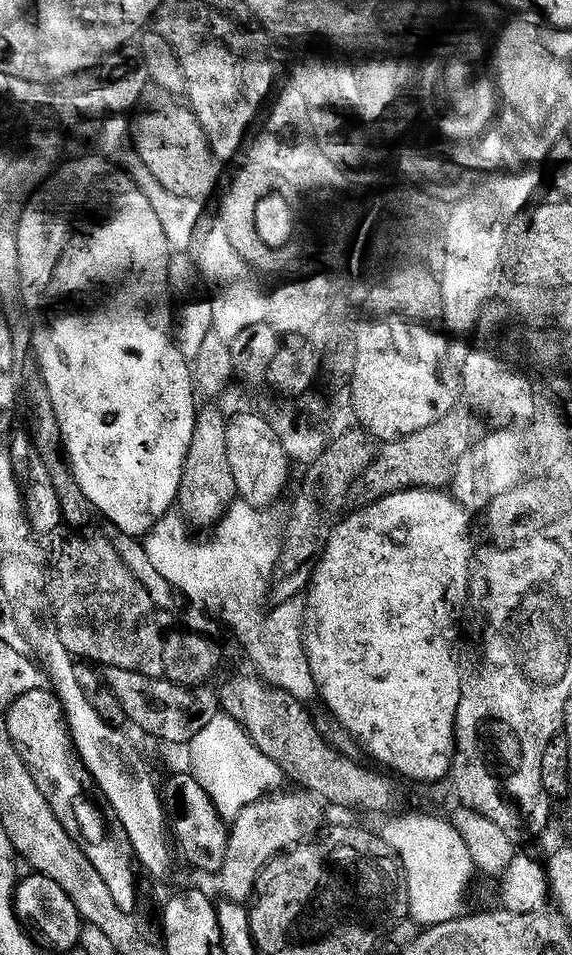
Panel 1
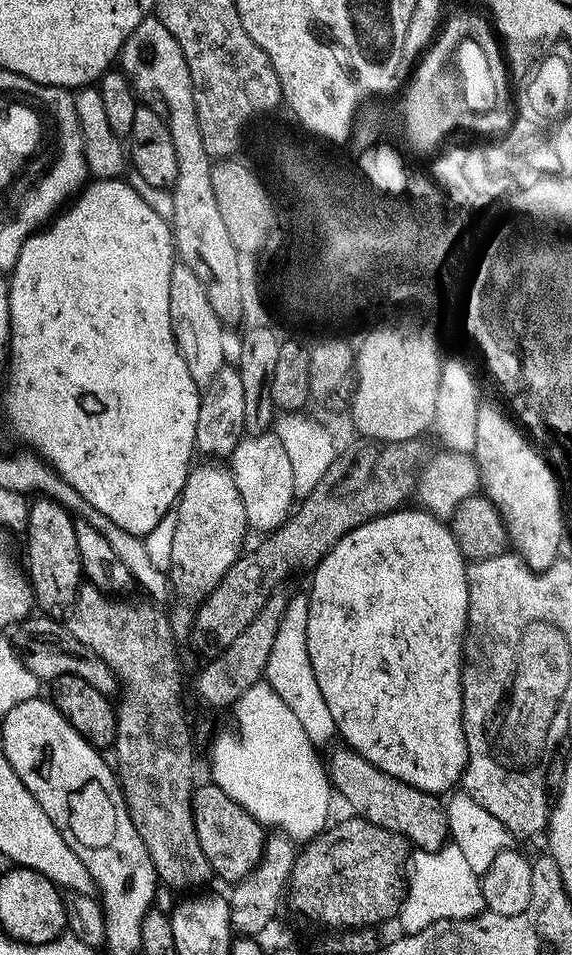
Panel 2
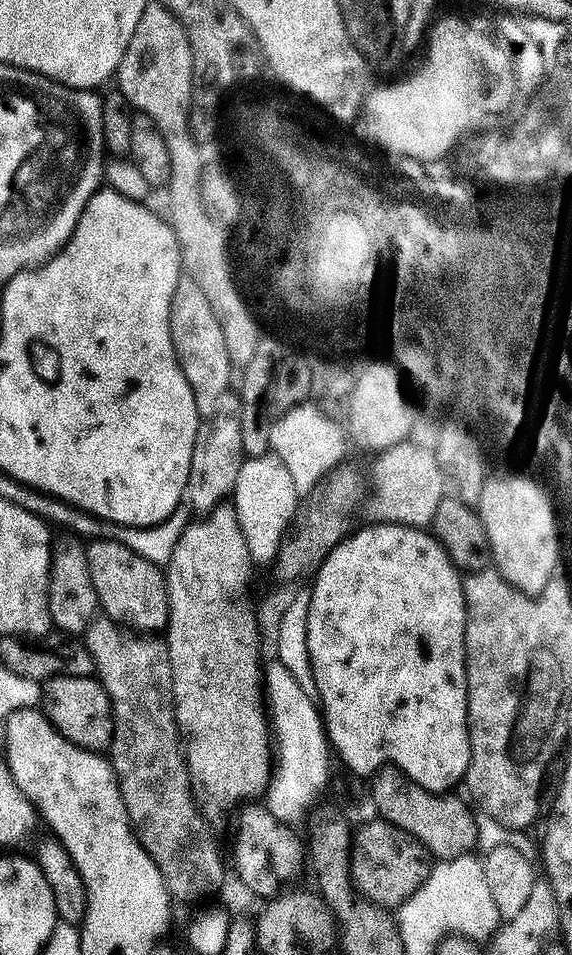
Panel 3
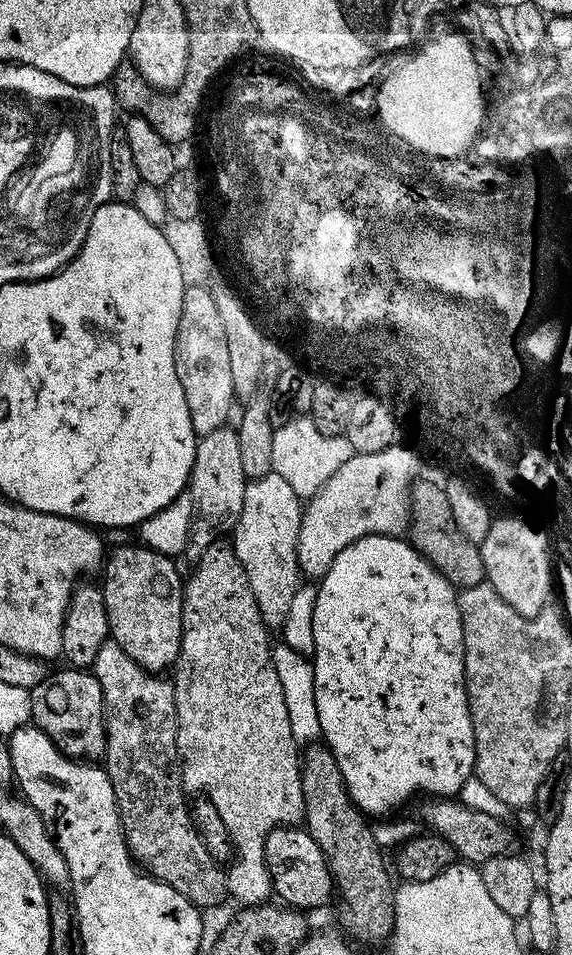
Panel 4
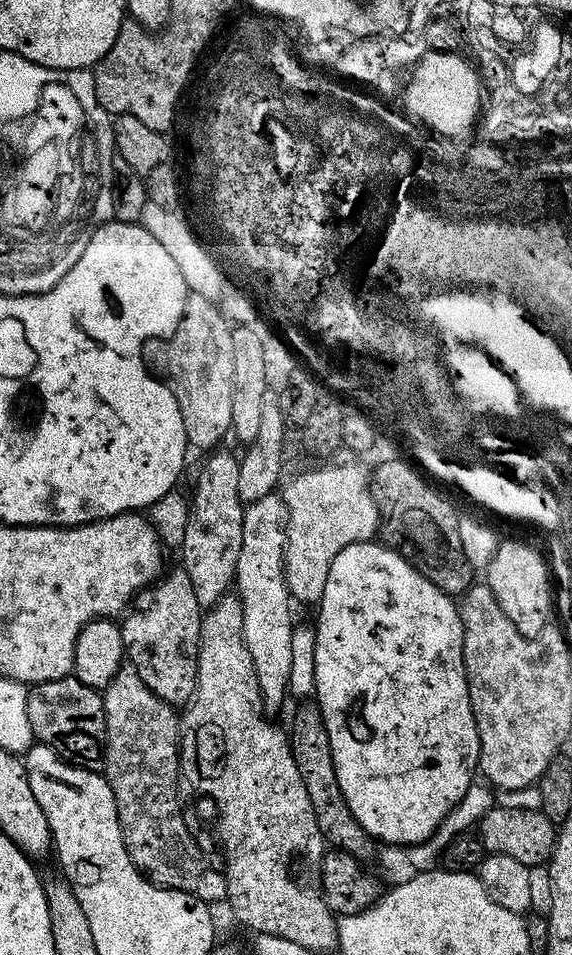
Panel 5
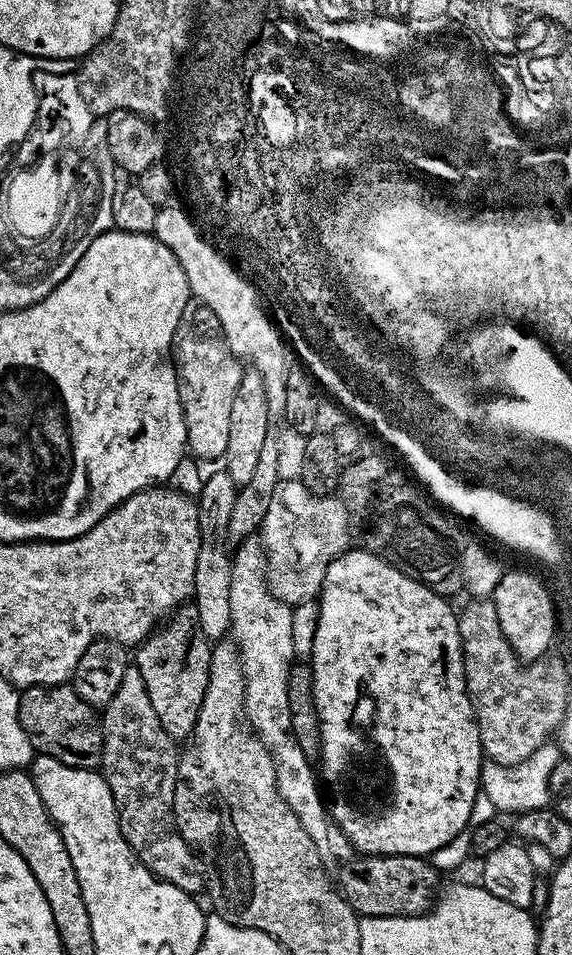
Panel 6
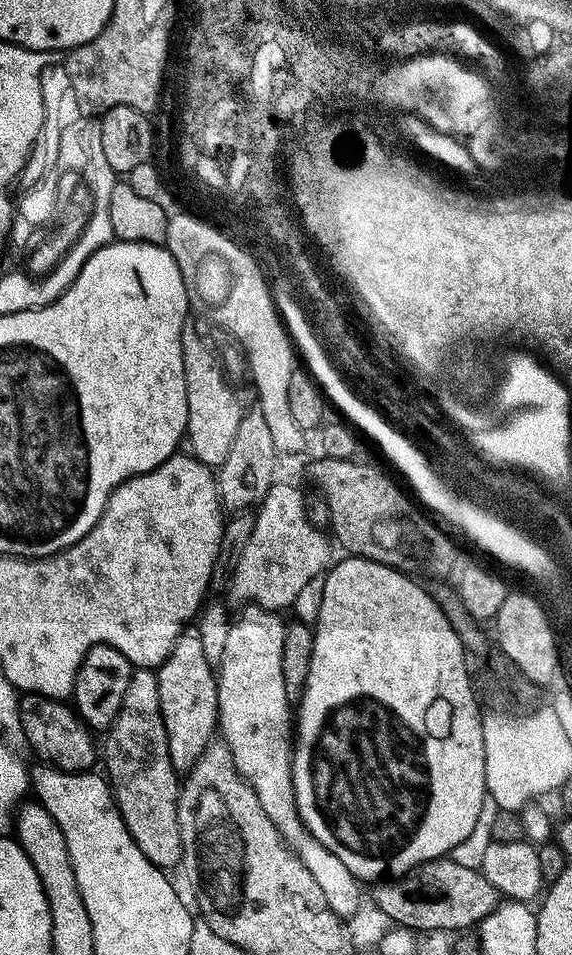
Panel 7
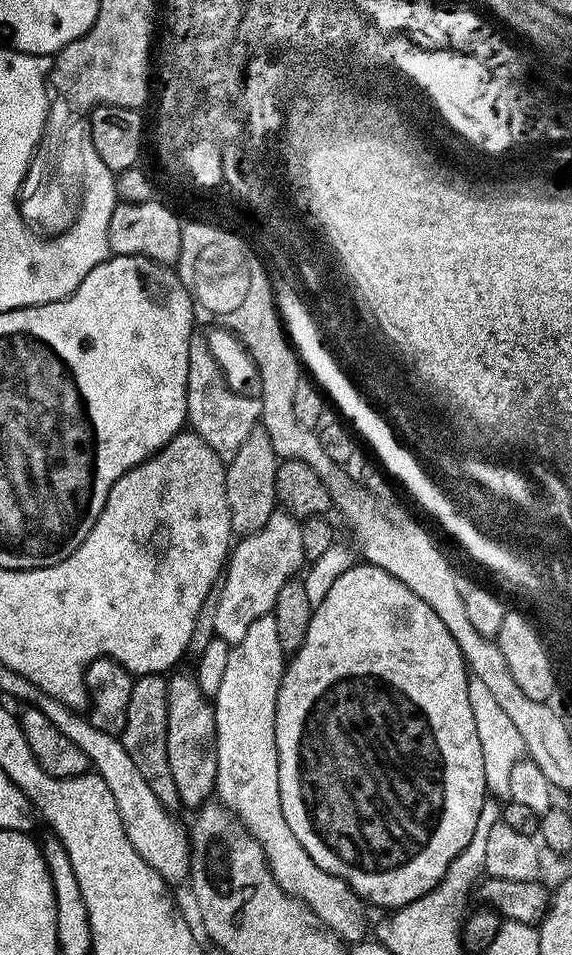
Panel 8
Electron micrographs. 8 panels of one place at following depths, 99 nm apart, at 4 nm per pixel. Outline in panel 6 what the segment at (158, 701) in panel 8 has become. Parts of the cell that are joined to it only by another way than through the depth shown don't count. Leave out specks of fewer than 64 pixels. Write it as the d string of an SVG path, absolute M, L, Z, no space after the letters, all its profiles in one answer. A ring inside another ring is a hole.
M130 666L126 674L122 674L118 694L114 694L102 710L102 727L104 745L100 768L110 786L110 794L114 794L120 829L130 850L158 879L178 886L178 890L203 893L204 873L196 853L182 838L174 814L174 790L180 765L178 744L162 730L150 694L146 694L146 682L142 682L142 674L136 667Z

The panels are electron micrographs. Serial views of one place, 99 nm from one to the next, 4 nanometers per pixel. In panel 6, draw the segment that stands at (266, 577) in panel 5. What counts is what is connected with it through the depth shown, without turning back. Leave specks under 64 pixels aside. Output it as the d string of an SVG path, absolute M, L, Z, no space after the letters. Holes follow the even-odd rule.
M255 535L247 537L235 547L232 552L232 563L230 636L240 649L240 661L244 671L244 715L249 728L267 746L268 753L272 756L276 767L278 794L282 794L286 806L290 806L290 810L298 814L302 830L310 834L316 849L324 854L328 848L330 817L322 799L321 789L318 787L318 776L313 763L308 756L302 754L302 746L298 746L298 738L294 738L294 730L290 726L290 698L286 698L290 670L297 659L294 634L290 634L292 608L274 598L274 594L268 591L266 579L268 567L264 547Z

